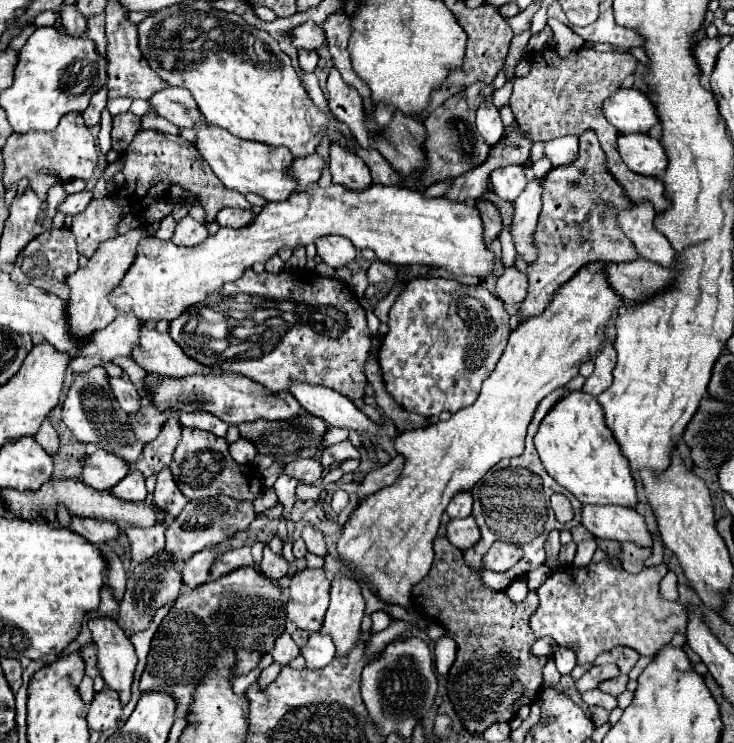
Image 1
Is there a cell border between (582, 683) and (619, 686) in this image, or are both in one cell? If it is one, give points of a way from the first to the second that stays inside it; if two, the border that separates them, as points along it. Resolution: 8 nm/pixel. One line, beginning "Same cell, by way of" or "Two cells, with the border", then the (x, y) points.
Two cells, with the border (598, 689), (598, 685), (601, 682), (604, 682), (605, 680), (610, 680), (611, 678), (616, 678), (621, 674)

